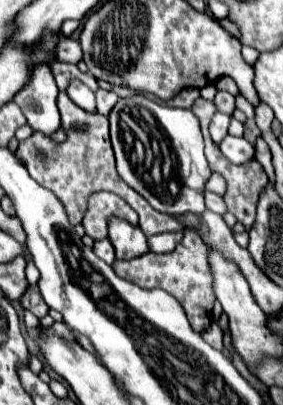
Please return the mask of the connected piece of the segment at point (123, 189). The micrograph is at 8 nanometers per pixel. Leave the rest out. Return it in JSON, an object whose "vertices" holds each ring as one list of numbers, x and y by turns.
{"vertices":[[60,92,58,108,62,114,62,128,68,134,66,142,56,144,46,134,32,134,30,138,20,142,16,156,26,166,28,174,40,186,44,186,46,190,52,190,52,194,56,194,56,198,60,198,60,202,64,202,68,222,72,222,72,226,82,222,82,216,84,216,86,204,88,204,88,196,94,192,100,192,100,190,108,190,108,192,122,196,138,212,140,228,146,236,184,230,184,226,176,218,172,218,168,214,160,214,158,210,152,210,152,206,148,206,148,202,144,202,144,198,140,198,140,194,136,194,136,190,132,190,128,184,124,184,122,178,116,174,114,152,110,146,108,118,106,116,80,110,68,98,66,92]]}

